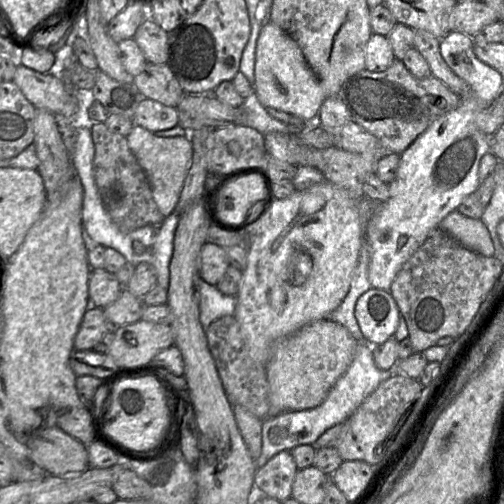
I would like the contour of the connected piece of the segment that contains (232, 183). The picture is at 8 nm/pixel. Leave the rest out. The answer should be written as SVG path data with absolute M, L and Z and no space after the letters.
M240 174L223 183L215 193L213 215L231 225L241 223L250 206L263 198L266 188L258 174Z

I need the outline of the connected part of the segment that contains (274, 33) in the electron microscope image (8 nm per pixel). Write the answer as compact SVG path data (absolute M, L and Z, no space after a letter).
M271 21L261 29L257 39L253 86L264 107L293 114L304 121L316 121L320 106L326 98L297 42Z

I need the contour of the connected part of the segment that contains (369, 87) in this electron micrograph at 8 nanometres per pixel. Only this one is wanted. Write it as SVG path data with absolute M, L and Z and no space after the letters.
M397 58L384 71L374 72L365 68L349 76L337 96L347 106L354 122L374 135L386 151L397 154L406 150L435 119L456 108L460 103L460 97L435 76L431 74L417 78L408 71L403 61Z

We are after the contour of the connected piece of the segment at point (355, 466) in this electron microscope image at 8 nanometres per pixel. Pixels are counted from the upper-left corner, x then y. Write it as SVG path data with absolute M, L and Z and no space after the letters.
M345 460L332 474L332 480L345 495L348 502L357 500L377 475L377 465L361 460Z

